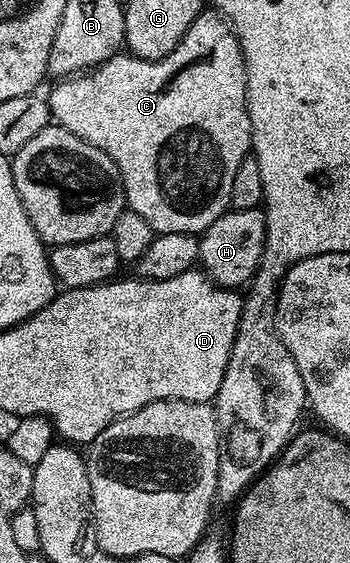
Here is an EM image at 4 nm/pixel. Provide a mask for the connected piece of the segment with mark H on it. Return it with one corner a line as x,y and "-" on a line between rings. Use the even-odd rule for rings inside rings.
261,207
227,210
201,233
198,242
198,264
201,271
220,287
238,290
249,285
250,279
257,272
265,245
266,213

